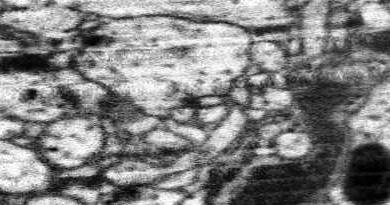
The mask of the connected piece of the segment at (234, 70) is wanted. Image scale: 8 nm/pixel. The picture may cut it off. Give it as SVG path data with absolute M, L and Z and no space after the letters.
M174 16L120 18L102 24L100 28L84 36L86 44L68 67L74 67L85 78L103 84L118 99L129 100L145 115L159 118L171 117L174 108L194 105L200 97L228 96L236 79L245 74L246 68L253 64L249 51L254 41L251 31L241 26L232 26L228 22L196 22Z

